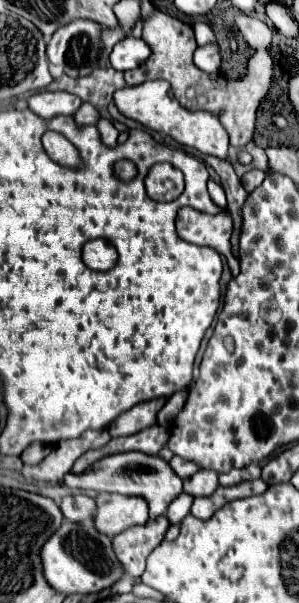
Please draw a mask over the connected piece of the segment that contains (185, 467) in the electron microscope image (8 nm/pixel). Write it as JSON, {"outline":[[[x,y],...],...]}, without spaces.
{"outline":[[[173,456],[173,460],[171,460],[171,468],[173,468],[181,478],[189,478],[189,476],[193,476],[195,472],[201,470],[199,464],[189,462],[189,460],[181,460],[181,456]]]}

